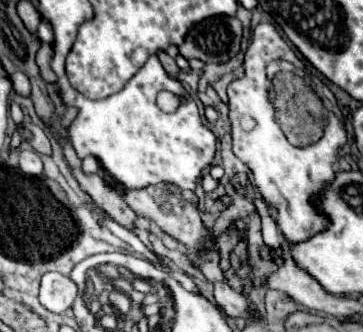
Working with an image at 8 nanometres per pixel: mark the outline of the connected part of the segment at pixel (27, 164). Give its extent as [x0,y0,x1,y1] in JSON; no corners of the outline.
[20,149,42,177]

